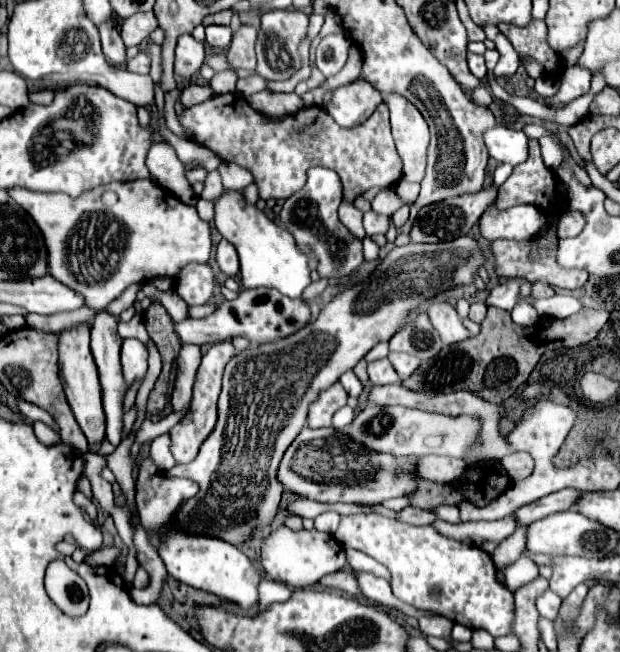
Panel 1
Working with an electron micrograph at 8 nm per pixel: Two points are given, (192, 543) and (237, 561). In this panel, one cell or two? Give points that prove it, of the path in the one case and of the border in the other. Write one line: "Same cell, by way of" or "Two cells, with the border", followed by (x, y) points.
Same cell, by way of (231, 553)

